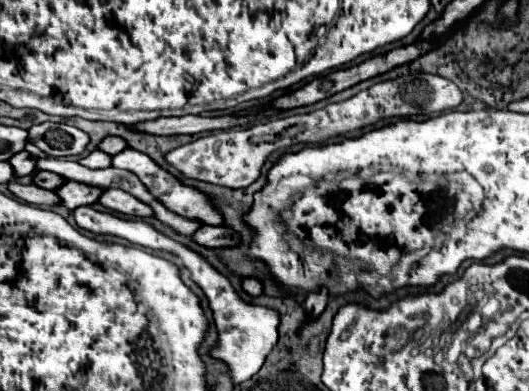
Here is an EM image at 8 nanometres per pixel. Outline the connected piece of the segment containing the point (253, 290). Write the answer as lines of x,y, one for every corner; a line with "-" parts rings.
245,277
243,279
243,289
249,293
249,295
261,295
263,293
263,283
257,279
257,277

